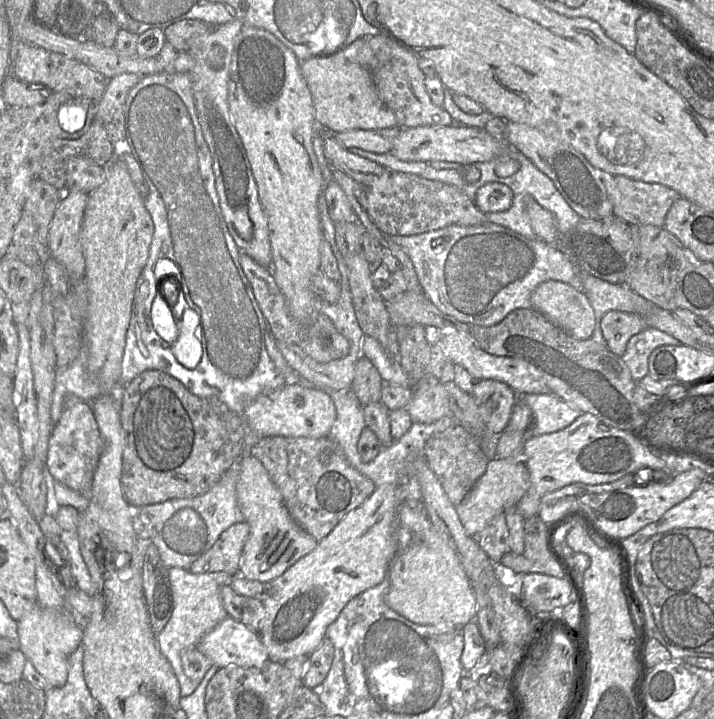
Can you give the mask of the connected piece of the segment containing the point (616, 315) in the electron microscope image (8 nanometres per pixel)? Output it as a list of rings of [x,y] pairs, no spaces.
[[[611,310],[602,317],[600,327],[609,351],[621,357],[629,339],[648,325],[640,314]]]

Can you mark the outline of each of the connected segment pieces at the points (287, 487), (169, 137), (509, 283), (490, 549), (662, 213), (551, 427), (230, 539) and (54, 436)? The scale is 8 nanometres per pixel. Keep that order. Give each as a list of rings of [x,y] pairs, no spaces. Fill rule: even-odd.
[[[328,435],[320,438],[264,437],[250,448],[249,454],[262,463],[279,489],[291,517],[317,541],[326,537],[350,511],[362,505],[377,488],[370,478],[350,465],[340,446]]]
[[[188,72],[143,76],[127,95],[124,121],[124,139],[118,148],[131,151],[142,169],[148,186],[144,204],[152,217],[154,233],[147,262],[137,281],[132,300],[118,387],[124,387],[144,371],[159,370],[180,381],[191,393],[216,398],[232,412],[242,416],[253,399],[282,387],[287,380],[277,371],[269,357],[265,346],[265,336],[269,332],[267,322],[251,289],[245,287],[228,250],[226,238],[231,240],[233,237],[219,205],[212,157],[197,117]],[[162,258],[176,262],[181,271],[181,282],[174,277],[163,288],[165,298],[167,296],[174,303],[172,311],[178,324],[177,337],[173,342],[165,341],[158,335],[151,318],[152,302],[160,287],[154,267]],[[174,280],[178,282],[176,286]]]
[[[507,142],[490,161],[473,164],[481,171],[481,178],[473,183],[466,181],[466,170],[436,169],[427,162],[400,160],[391,152],[376,154],[359,148],[348,150],[390,171],[415,174],[456,186],[473,201],[477,190],[487,183],[503,183],[513,191],[513,202],[508,210],[484,213],[490,222],[473,226],[451,225],[412,236],[388,236],[374,225],[367,213],[365,187],[341,170],[332,168],[332,178],[343,189],[365,231],[376,237],[384,246],[393,242],[405,250],[413,262],[423,293],[443,313],[463,323],[489,327],[498,324],[516,309],[532,308],[531,294],[545,281],[560,281],[581,290],[580,275],[575,266],[553,245],[536,237],[530,224],[526,202],[533,198],[540,206],[550,211],[556,219],[559,235],[575,227],[580,216],[569,206],[553,181]],[[507,161],[517,161],[520,168],[511,176],[499,177],[497,167]]]
[[[500,513],[477,535],[473,536],[493,563],[500,563],[502,556],[510,552],[510,534],[505,514]]]
[[[614,176],[613,215],[630,226],[663,227],[672,204],[681,195],[659,183],[647,183],[626,176]]]
[[[517,394],[518,399],[532,412],[532,423],[525,433],[525,441],[564,429],[582,414],[575,405],[554,394]]]
[[[245,520],[233,523],[220,534],[209,550],[190,565],[189,571],[225,571],[232,575],[238,574],[242,550],[248,535],[249,525]]]
[[[69,396],[65,401],[61,418],[53,426],[48,441],[48,451],[46,455],[45,465],[50,474],[53,476],[55,481],[60,482],[82,494],[88,494],[90,498],[93,476],[103,450],[103,438],[94,417],[91,403],[85,402],[84,400],[81,400],[76,396]]]

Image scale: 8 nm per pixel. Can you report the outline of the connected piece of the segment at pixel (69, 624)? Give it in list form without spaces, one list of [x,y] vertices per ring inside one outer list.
[[[36,605],[18,621],[20,650],[52,687],[62,687],[68,677],[69,658],[82,645],[83,628],[73,619],[70,610],[49,609]]]

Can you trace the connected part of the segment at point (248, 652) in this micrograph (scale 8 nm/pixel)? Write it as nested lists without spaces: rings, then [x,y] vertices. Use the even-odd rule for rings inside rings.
[[[230,616],[202,637],[196,647],[219,667],[260,667],[270,660],[259,634]]]

